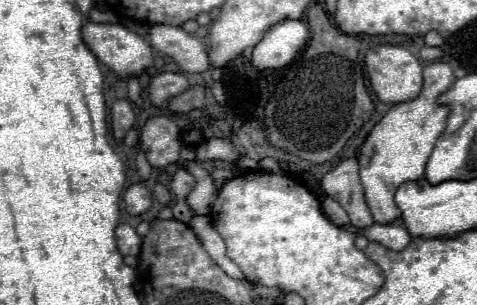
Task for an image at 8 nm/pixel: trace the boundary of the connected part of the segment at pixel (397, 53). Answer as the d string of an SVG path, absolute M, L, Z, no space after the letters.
M376 45L366 51L366 71L370 85L382 103L404 103L418 97L422 89L422 63L404 47L398 45Z

